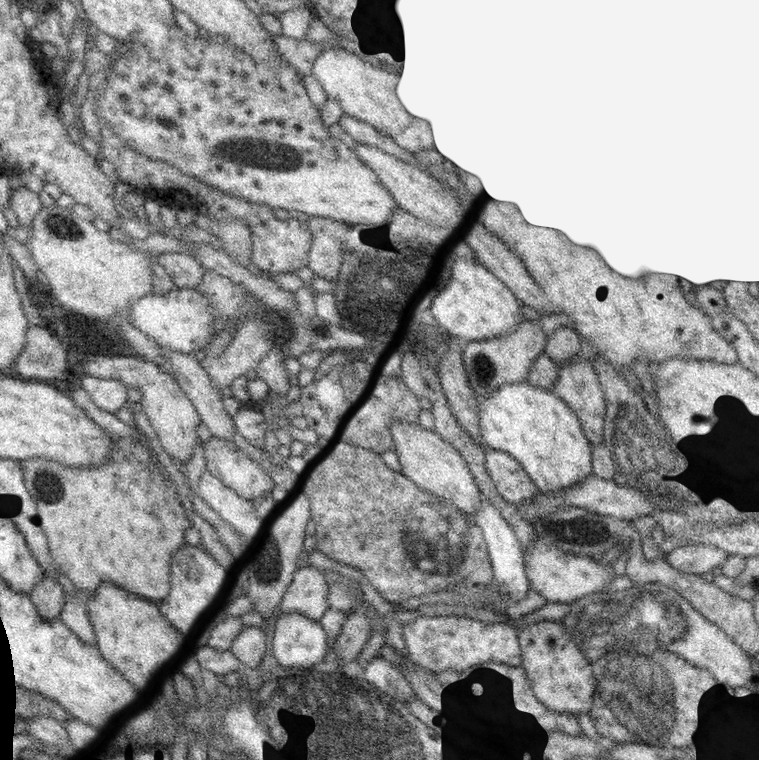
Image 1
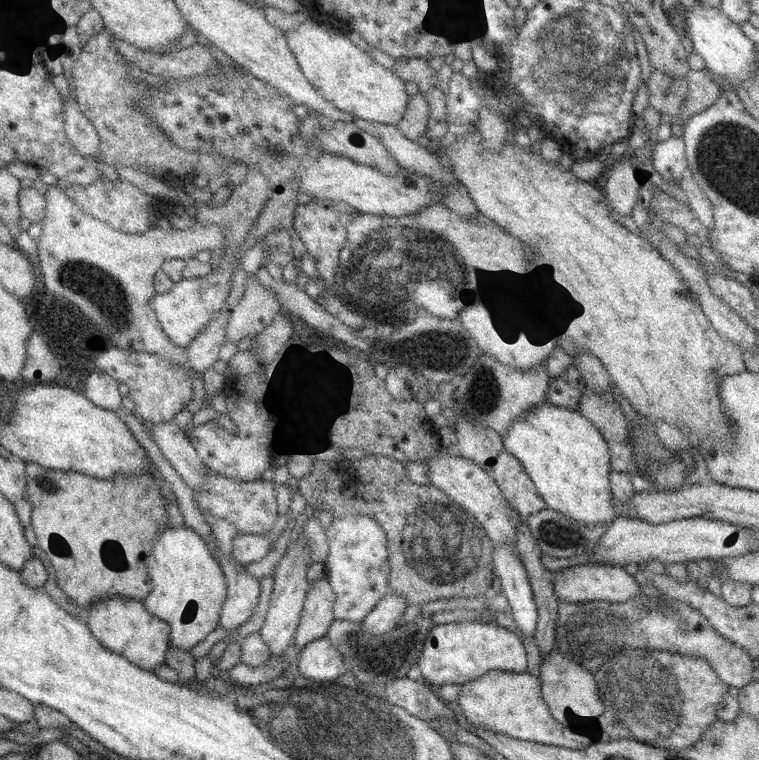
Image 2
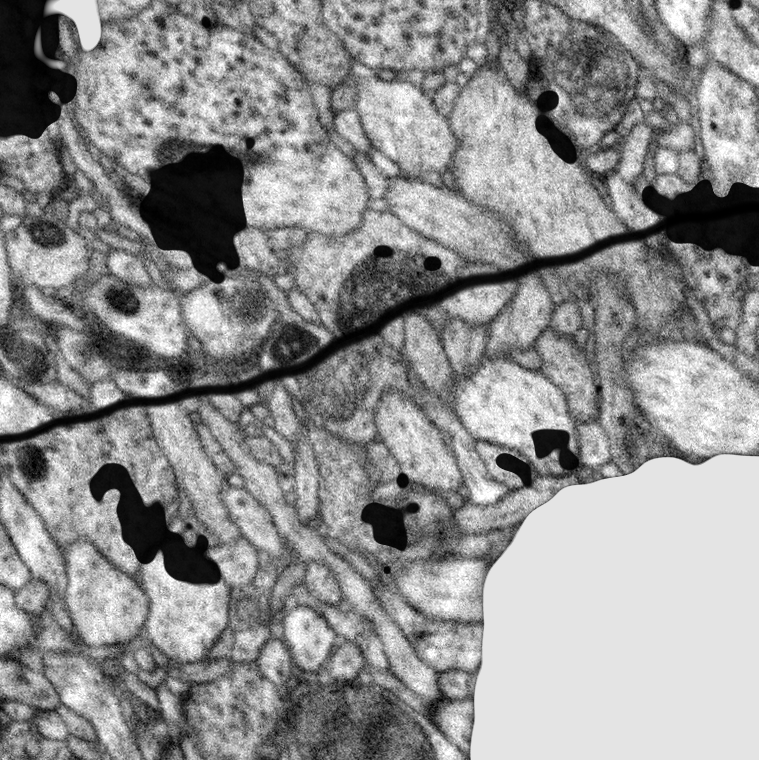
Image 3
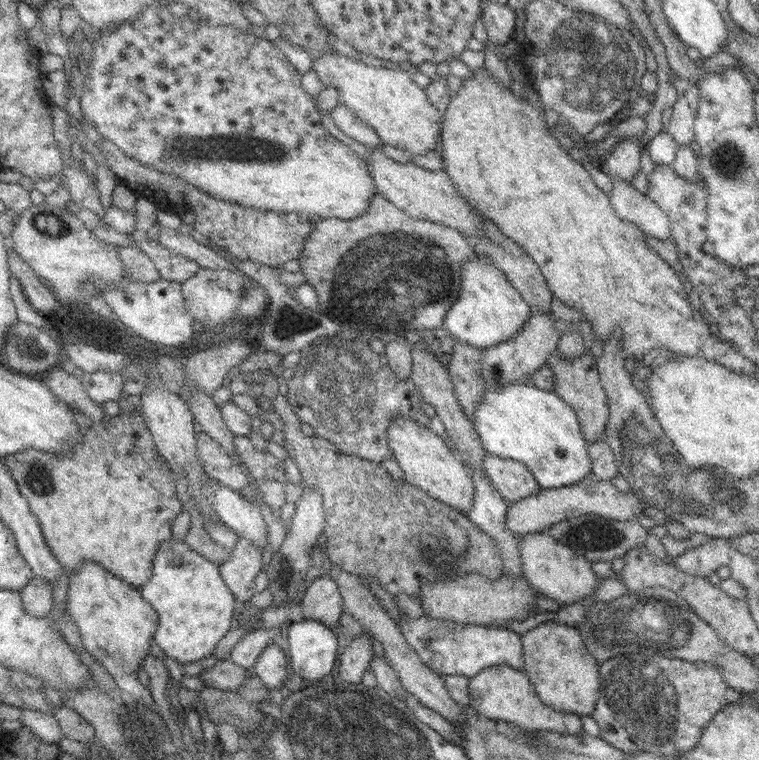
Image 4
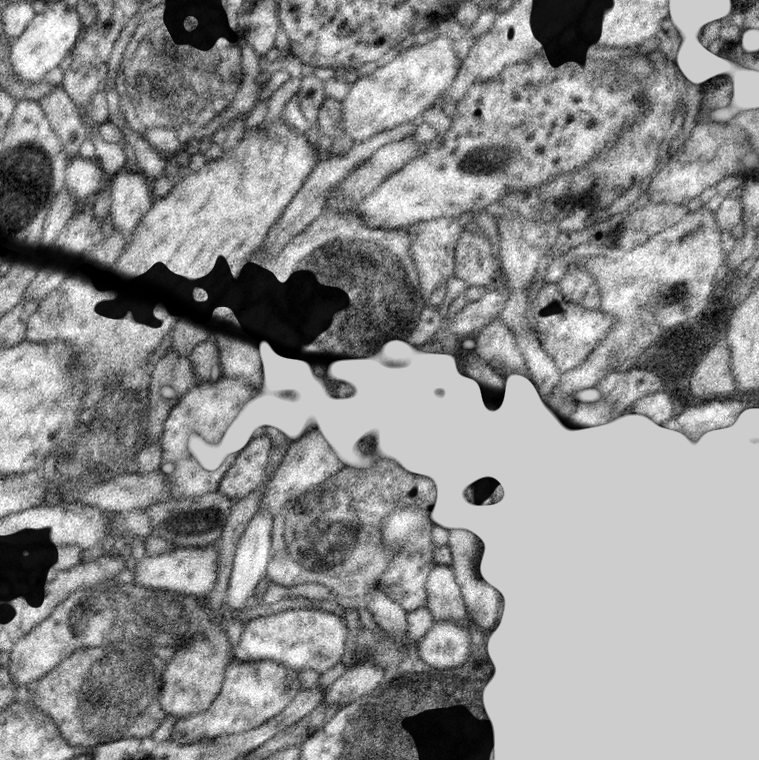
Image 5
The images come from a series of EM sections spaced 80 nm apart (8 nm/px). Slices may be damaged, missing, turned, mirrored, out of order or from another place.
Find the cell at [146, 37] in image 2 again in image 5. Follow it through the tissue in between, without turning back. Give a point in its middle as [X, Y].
[627, 10]

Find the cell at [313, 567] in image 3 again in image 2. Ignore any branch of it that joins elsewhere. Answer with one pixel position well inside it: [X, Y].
[319, 612]

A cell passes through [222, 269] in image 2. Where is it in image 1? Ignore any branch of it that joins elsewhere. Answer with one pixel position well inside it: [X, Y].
[182, 320]

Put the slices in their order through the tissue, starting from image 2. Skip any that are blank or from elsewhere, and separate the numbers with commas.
2, 5, 1, 4, 3

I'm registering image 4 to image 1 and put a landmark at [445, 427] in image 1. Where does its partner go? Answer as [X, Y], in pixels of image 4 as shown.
[452, 433]

